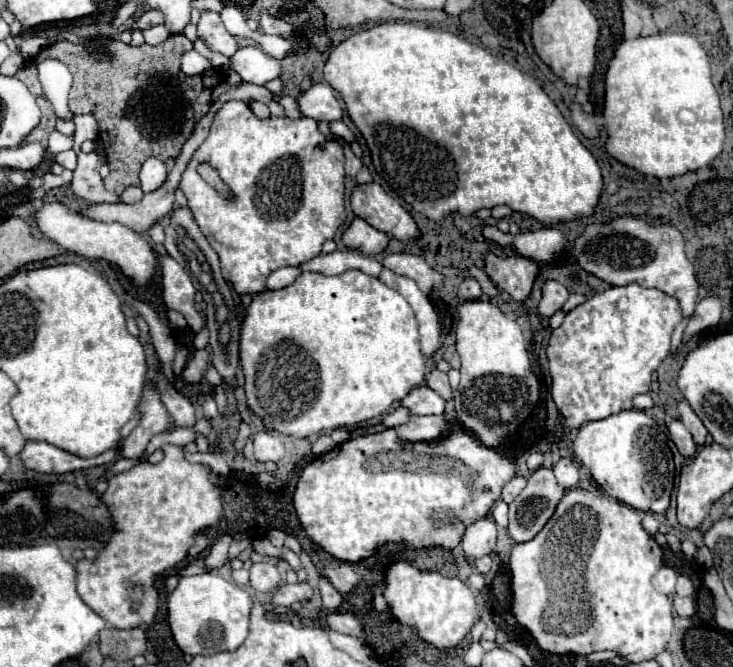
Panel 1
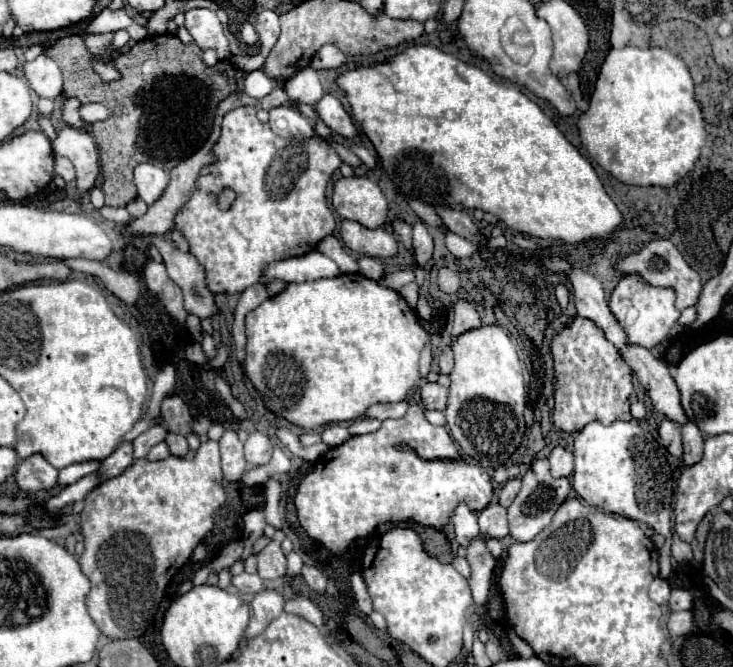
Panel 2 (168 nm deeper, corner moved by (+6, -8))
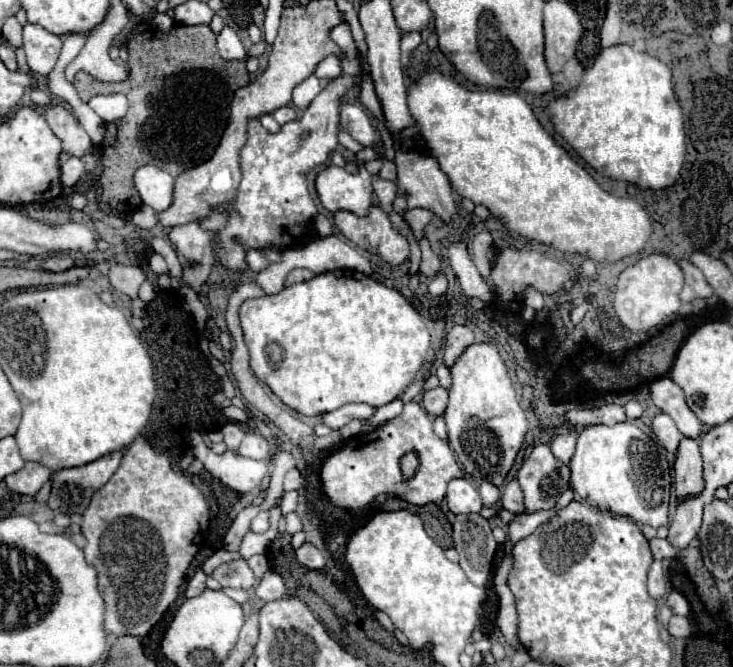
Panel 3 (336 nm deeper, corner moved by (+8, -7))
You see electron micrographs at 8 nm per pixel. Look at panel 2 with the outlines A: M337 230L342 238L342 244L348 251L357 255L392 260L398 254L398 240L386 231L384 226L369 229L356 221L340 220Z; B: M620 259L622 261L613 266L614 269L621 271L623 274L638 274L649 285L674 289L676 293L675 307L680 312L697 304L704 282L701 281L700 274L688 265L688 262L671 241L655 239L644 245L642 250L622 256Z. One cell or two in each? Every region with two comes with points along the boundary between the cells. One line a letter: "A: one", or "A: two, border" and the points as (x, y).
A: one
B: one

